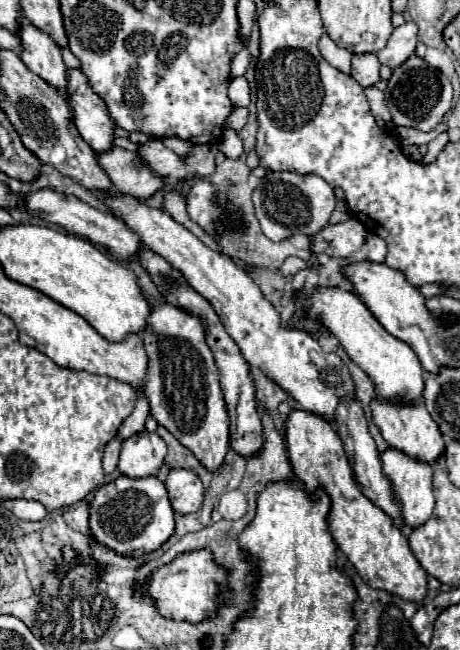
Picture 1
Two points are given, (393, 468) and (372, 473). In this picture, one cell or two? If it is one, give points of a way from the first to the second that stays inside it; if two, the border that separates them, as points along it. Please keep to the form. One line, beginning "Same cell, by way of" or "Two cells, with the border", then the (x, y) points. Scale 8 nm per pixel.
Two cells, with the border (379, 453), (384, 474), (392, 487), (394, 500), (402, 509), (404, 529)

